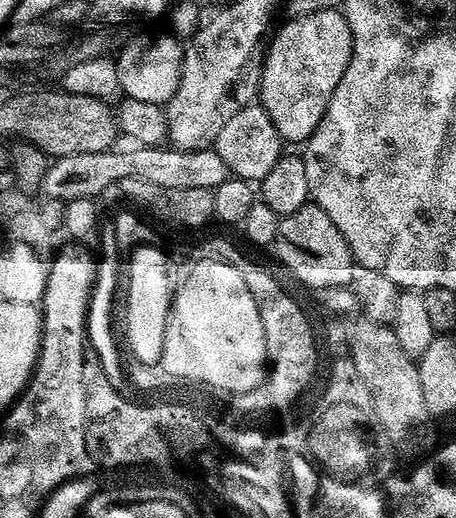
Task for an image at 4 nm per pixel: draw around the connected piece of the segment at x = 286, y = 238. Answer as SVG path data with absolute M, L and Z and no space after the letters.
M314 204L298 208L298 212L285 214L278 224L274 251L278 262L295 270L298 280L311 282L320 292L344 288L351 283L354 259L342 232L334 228L334 220Z

